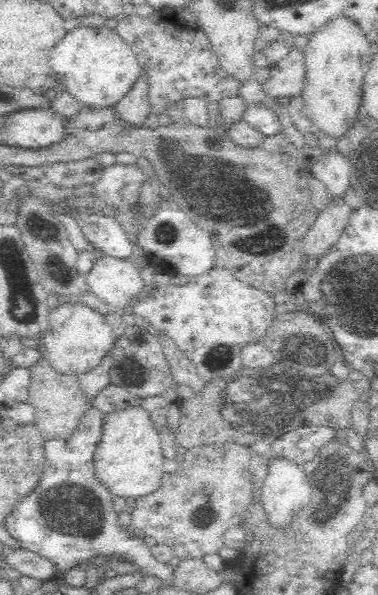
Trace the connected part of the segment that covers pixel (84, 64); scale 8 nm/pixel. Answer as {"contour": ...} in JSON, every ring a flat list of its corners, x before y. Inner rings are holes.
{"contour":[[77,29,73,33,69,33,67,37,61,39,61,43,51,51,49,55,49,63,51,69,55,71,59,83,63,85,63,89,58,90,67,92,73,99,76,99,82,106,89,109,109,109,115,106,139,80,140,67,133,51,111,31,107,29]]}

